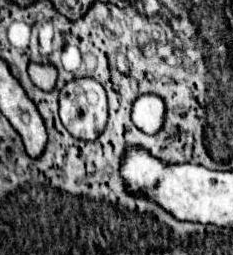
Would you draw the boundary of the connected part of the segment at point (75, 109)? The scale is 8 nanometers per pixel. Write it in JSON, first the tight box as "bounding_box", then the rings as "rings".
{"bounding_box":[60,78,108,140],"rings":[[[92,78],[68,82],[60,92],[60,118],[68,132],[82,140],[94,140],[108,120],[106,92]]]}

